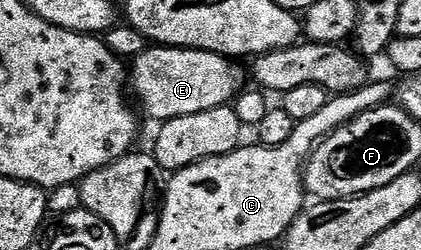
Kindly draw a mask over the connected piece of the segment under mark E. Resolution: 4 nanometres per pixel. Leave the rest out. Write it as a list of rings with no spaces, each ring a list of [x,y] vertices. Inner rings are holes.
[[[149,47],[130,62],[129,85],[133,97],[135,93],[139,100],[138,108],[143,108],[155,123],[162,123],[181,115],[230,106],[244,88],[242,71],[231,65],[234,64],[228,58],[200,49]]]

